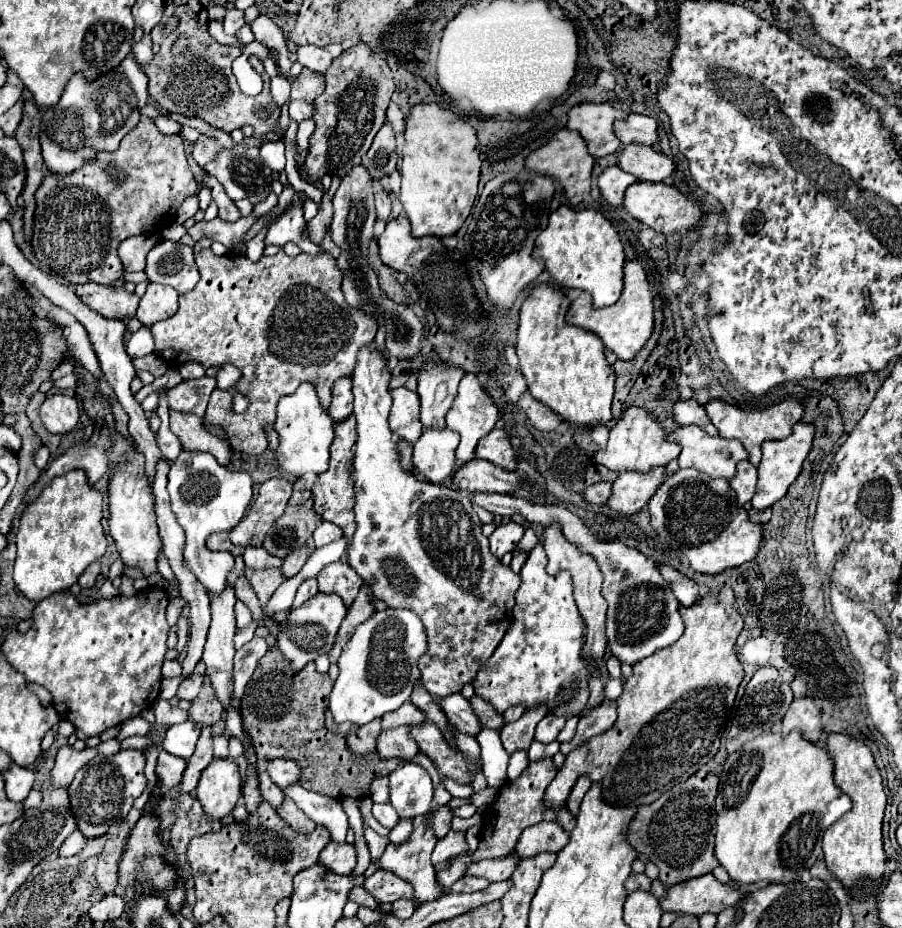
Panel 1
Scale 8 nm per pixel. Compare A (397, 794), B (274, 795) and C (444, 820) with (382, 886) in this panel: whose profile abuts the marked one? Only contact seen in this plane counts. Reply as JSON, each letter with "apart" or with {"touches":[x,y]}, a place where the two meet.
{"A":"apart","B":"apart","C":"apart"}

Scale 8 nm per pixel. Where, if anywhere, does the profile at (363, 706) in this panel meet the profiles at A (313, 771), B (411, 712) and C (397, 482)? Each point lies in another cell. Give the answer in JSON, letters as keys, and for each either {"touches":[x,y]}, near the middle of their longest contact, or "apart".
{"A":{"touches":[329,696]},"B":{"touches":[393,710]},"C":{"touches":[425,632]}}

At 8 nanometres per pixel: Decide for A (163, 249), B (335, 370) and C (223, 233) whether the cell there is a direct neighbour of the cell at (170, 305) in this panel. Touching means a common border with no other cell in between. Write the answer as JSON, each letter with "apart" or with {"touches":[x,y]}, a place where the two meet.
{"A":{"touches":[166,285]},"B":{"touches":[171,315]},"C":"apart"}

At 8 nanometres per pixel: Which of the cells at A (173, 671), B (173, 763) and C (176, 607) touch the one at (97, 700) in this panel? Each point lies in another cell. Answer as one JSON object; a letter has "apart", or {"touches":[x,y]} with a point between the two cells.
{"A":{"touches":[161,668]},"B":"apart","C":{"touches":[165,615]}}

